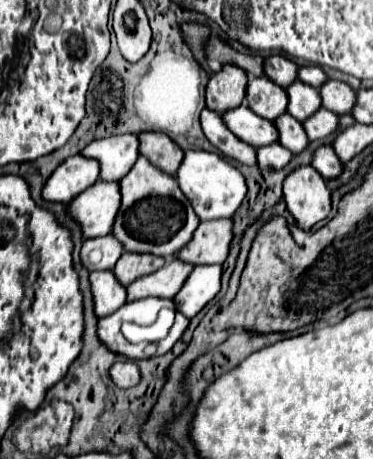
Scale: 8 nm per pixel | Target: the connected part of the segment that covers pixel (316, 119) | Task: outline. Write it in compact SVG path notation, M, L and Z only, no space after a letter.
M319 107L319 111L315 111L307 121L303 121L303 129L309 137L309 141L319 141L323 137L329 137L337 131L337 115Z

